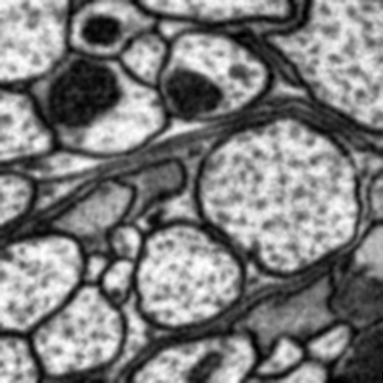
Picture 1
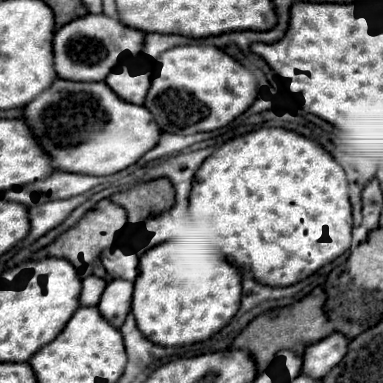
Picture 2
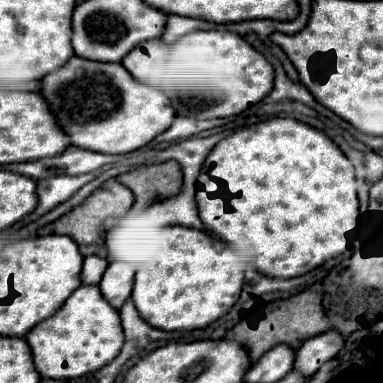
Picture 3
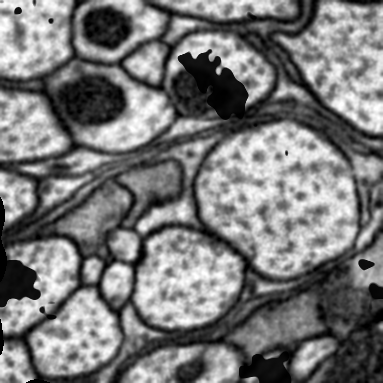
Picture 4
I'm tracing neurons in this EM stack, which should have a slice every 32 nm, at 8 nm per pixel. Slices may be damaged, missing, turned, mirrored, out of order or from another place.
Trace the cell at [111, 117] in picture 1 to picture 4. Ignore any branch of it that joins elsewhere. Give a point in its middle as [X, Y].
[105, 110]

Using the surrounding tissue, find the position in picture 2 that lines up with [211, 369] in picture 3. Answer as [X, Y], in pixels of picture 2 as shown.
[215, 382]

